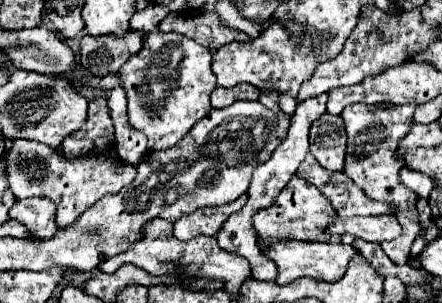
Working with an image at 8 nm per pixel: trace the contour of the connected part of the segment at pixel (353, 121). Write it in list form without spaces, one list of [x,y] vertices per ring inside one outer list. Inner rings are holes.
[[[347,106],[343,110],[343,120],[345,120],[345,130],[347,130],[347,162],[345,162],[345,174],[365,190],[365,194],[373,200],[381,202],[393,202],[397,206],[397,220],[403,228],[401,236],[389,242],[381,242],[383,252],[389,256],[391,262],[395,264],[407,264],[411,258],[411,244],[415,238],[421,234],[421,224],[419,224],[419,214],[415,208],[417,194],[409,188],[405,188],[399,180],[399,170],[403,162],[395,158],[395,150],[399,148],[399,142],[411,130],[413,126],[413,114],[417,106]]]

